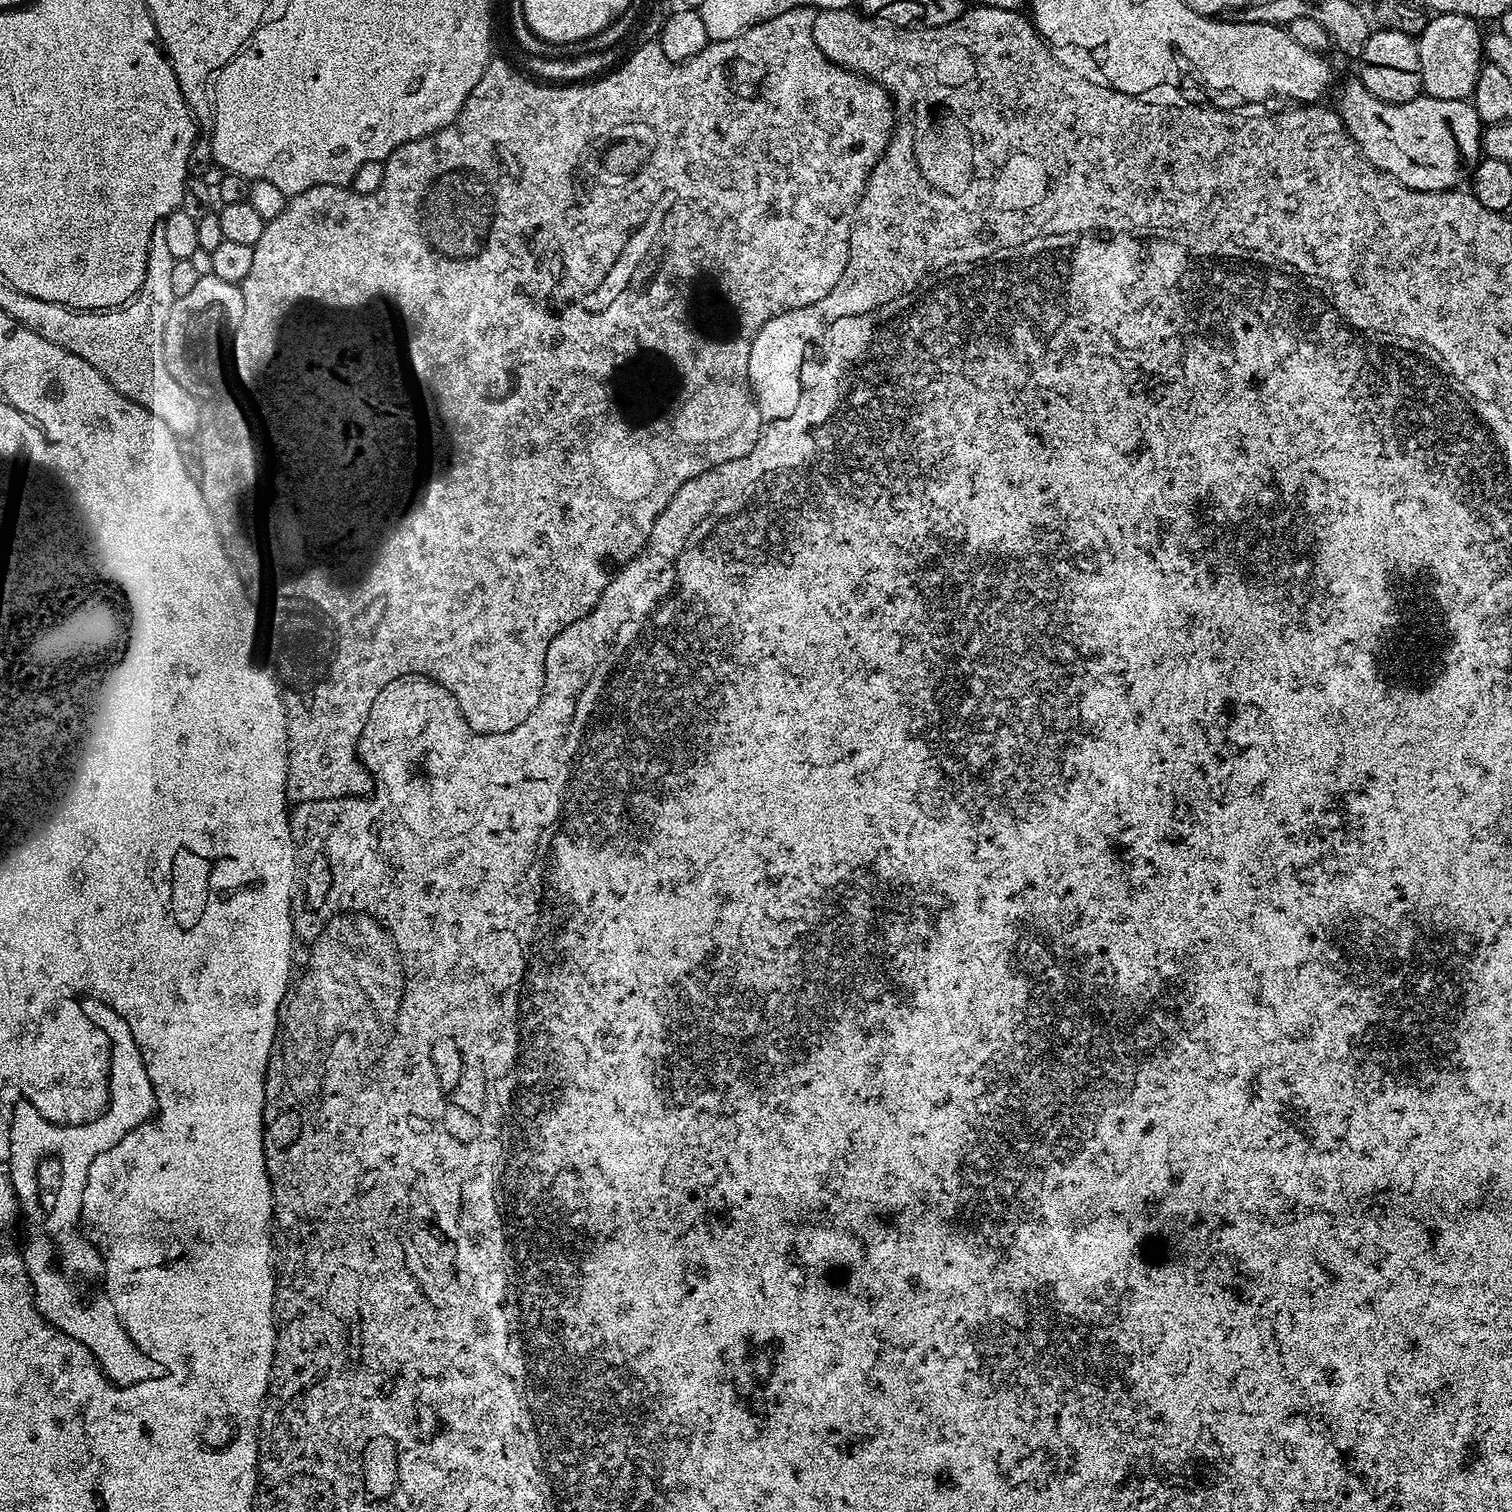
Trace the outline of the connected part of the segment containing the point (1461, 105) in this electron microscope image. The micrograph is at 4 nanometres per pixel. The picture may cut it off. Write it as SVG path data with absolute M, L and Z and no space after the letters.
M1352 76L1348 79L1340 88L1341 96L1336 105L1336 111L1339 113L1340 118L1344 124L1344 128L1347 130L1349 136L1360 148L1360 152L1365 158L1380 172L1386 173L1388 176L1392 176L1400 184L1406 186L1408 189L1422 190L1423 192L1442 192L1451 191L1455 189L1459 184L1458 178L1462 175L1464 177L1479 164L1483 151L1483 129L1484 123L1478 118L1477 110L1473 107L1471 101L1460 99L1438 99L1427 94L1421 94L1411 99L1410 102L1402 103L1388 103L1382 102L1381 99L1374 98L1366 90L1364 83L1360 81L1359 77Z

